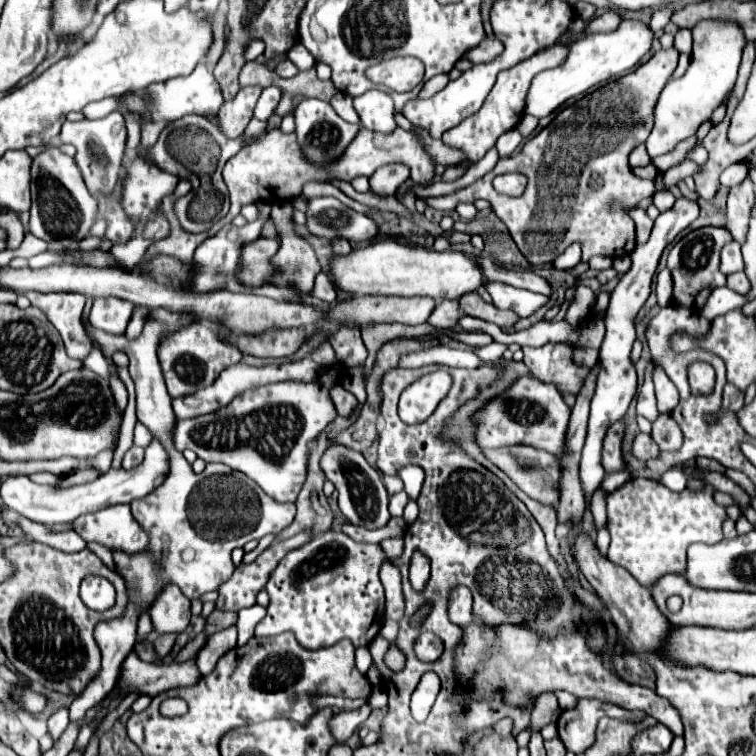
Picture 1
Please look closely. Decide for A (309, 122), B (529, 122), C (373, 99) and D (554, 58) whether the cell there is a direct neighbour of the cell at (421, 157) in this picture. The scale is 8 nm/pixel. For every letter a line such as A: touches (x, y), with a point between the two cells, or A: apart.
A: touches (347, 147)
B: apart
C: touches (377, 132)
D: touches (454, 147)

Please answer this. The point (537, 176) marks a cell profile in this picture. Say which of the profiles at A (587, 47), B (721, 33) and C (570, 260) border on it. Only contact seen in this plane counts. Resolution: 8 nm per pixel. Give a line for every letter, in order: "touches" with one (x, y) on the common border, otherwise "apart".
A: touches (627, 72)
B: touches (653, 109)
C: touches (567, 247)

